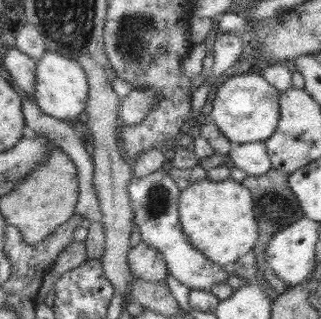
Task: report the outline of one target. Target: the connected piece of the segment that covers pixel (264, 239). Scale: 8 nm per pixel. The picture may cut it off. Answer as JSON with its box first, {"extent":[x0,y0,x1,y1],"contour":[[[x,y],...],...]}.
{"extent":[240,168,305,301],"contour":[[[271,168],[265,174],[248,176],[240,182],[245,188],[248,188],[253,195],[253,212],[255,212],[255,220],[258,222],[258,241],[253,250],[257,260],[256,266],[258,268],[255,279],[263,285],[270,301],[274,301],[279,294],[274,291],[271,285],[265,280],[264,270],[267,267],[267,261],[264,259],[264,250],[266,249],[267,243],[273,238],[273,235],[277,231],[305,217],[304,212],[301,210],[300,202],[289,188],[289,175],[290,173]]]}

